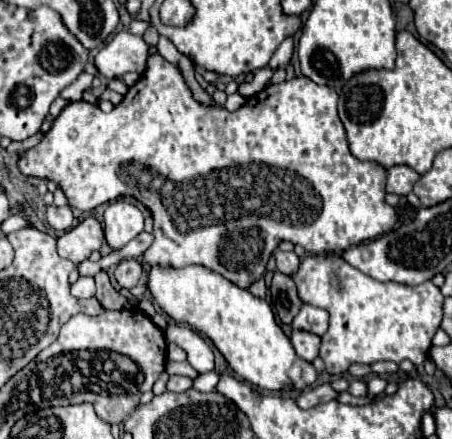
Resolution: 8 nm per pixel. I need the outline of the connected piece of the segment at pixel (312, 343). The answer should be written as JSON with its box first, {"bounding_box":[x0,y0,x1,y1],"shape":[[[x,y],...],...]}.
{"bounding_box":[290,330,320,362],"shape":[[[292,330],[290,334],[292,346],[296,350],[296,354],[306,360],[312,362],[314,358],[318,358],[318,348],[320,348],[320,336],[306,332],[306,330]]]}

